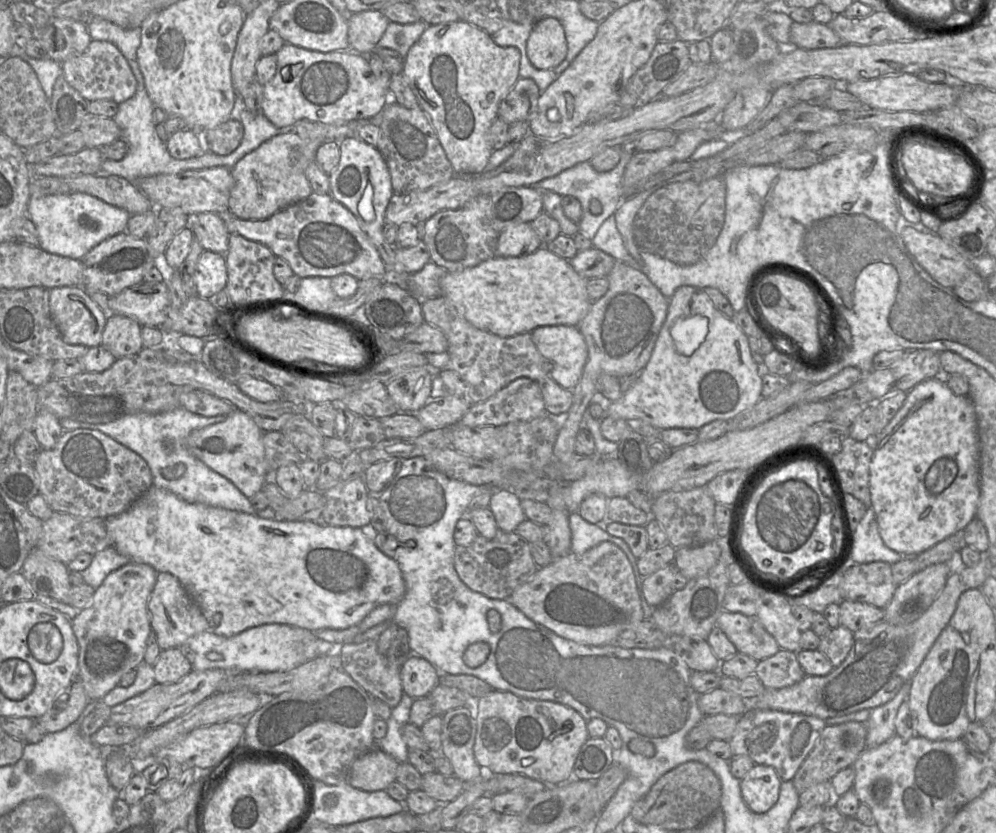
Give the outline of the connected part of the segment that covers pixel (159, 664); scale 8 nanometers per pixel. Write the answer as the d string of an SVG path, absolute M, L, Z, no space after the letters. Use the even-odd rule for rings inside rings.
M180 648L161 650L153 665L155 680L159 684L176 683L192 671L192 664L183 656Z

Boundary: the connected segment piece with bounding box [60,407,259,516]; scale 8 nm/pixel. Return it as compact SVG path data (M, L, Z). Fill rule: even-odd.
M178 407L157 414L129 414L106 424L79 422L69 418L60 419L60 424L63 432L79 428L98 430L134 451L148 464L154 487L172 492L188 503L201 503L258 516L259 511L254 509L250 500L231 481L205 465L186 447L186 439L194 430L223 422L226 416L204 417ZM162 441L169 442L168 452L163 449Z

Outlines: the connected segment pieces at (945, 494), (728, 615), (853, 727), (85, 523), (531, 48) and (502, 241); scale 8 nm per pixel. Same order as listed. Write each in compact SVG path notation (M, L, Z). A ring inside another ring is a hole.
M935 378L927 379L907 392L906 400L894 418L877 435L877 447L870 463L871 507L875 512L879 534L887 547L908 555L918 555L949 536L962 531L976 517L980 497L979 439L977 417L969 396L957 396L946 383Z
M723 611L716 621L737 651L757 661L775 655L781 648L756 617Z
M849 721L838 725L826 725L792 780L796 791L801 794L812 785L830 782L841 770L853 767L854 762L867 748L866 737L866 723Z
M54 511L49 519L43 521L42 533L36 548L67 565L81 553L94 555L110 546L112 544L103 518L78 518Z
M553 17L539 20L527 41L527 55L534 67L554 69L568 52L566 35L561 22Z
M531 223L513 224L499 233L497 256L525 256L532 254L542 246L543 243Z

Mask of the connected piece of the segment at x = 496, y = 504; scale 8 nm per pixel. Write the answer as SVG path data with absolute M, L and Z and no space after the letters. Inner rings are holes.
M494 490L489 509L494 514L499 530L514 532L526 520L518 495L507 490Z

